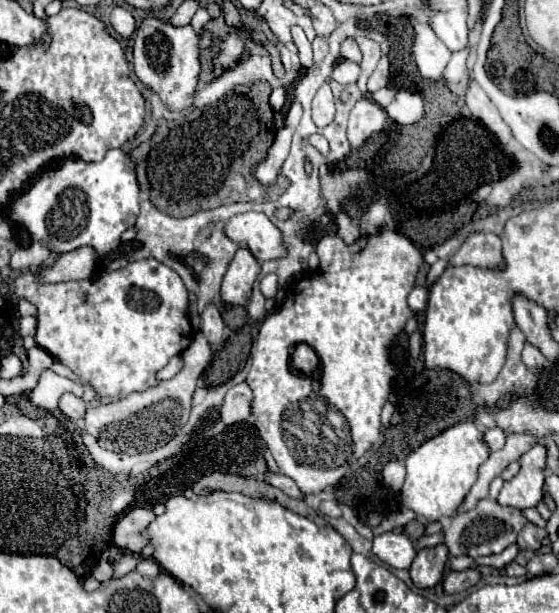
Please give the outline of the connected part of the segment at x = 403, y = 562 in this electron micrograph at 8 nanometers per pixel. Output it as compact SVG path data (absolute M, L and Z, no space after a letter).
M385 532L373 538L373 554L391 568L409 568L417 552L405 534Z

